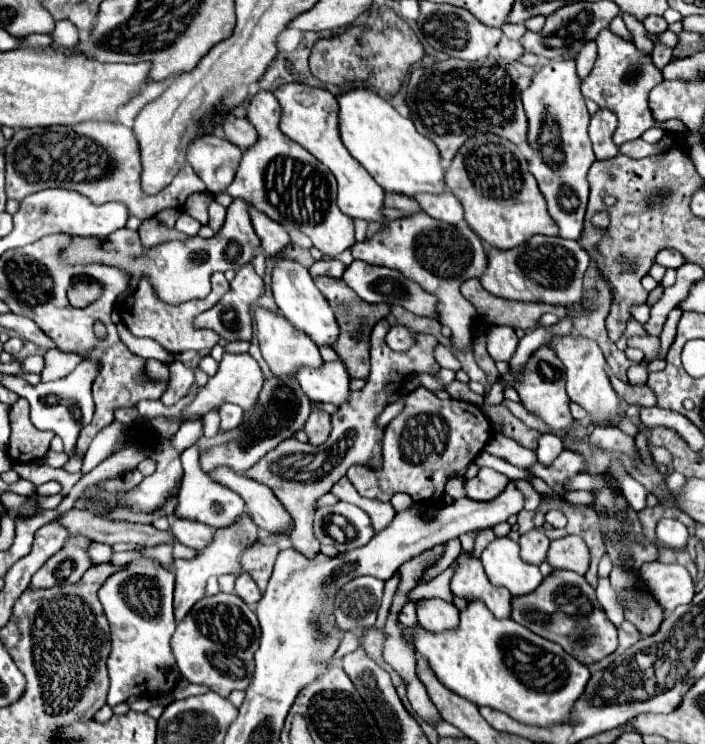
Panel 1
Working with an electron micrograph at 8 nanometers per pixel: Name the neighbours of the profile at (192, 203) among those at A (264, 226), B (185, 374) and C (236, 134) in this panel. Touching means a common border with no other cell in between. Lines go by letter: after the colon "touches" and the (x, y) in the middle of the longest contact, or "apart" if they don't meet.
A: apart
B: apart
C: apart

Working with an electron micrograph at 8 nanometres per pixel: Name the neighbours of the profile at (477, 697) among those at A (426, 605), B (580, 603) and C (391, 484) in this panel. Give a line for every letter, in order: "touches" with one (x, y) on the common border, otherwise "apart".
A: touches (427, 628)
B: touches (549, 640)
C: apart

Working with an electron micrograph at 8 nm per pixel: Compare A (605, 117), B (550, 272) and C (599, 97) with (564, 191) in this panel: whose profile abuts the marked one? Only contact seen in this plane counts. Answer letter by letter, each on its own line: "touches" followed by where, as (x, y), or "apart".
A: touches (590, 138)
B: touches (567, 238)
C: touches (580, 91)

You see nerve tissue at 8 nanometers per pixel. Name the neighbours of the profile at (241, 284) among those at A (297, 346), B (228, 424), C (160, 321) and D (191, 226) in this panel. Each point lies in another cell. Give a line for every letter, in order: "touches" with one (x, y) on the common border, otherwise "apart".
A: touches (252, 315)
B: apart
C: touches (207, 310)
D: apart

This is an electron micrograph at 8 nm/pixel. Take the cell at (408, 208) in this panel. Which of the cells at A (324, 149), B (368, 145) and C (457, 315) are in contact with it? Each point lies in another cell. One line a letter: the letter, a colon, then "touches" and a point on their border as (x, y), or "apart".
A: touches (382, 207)
B: touches (399, 193)
C: touches (404, 216)

